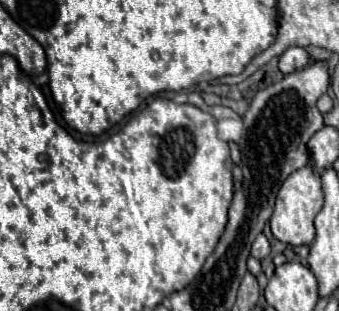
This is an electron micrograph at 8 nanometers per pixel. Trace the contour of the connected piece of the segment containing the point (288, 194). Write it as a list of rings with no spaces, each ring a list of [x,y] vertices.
[[[305,166],[301,170],[295,170],[281,186],[277,192],[273,216],[271,216],[271,232],[277,240],[291,244],[291,246],[301,246],[301,244],[311,244],[315,238],[315,226],[313,218],[323,206],[323,190],[321,190],[321,176],[311,168]]]

